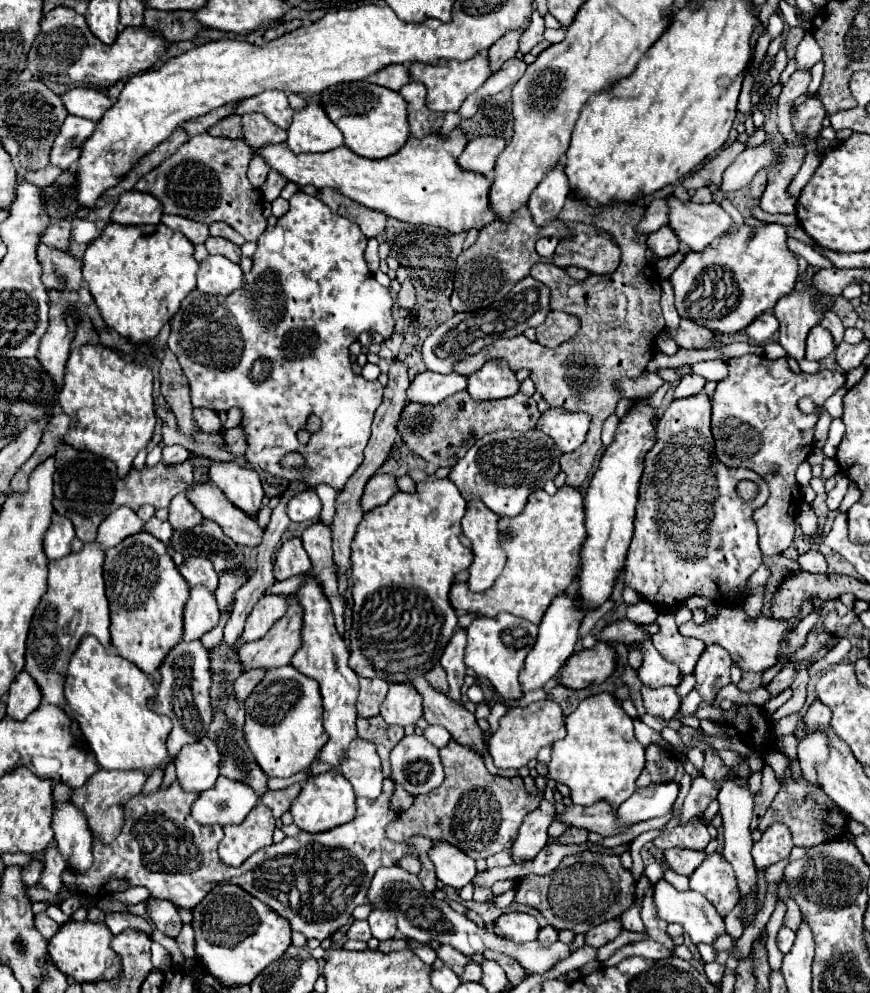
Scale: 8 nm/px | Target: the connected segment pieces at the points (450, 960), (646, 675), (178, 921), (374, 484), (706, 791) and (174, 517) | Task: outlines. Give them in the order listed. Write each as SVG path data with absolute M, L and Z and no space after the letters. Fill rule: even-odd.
M448 944L440 946L440 948L436 950L436 956L438 956L438 960L442 960L448 968L452 968L456 974L460 974L462 968L470 962L468 956L464 956L462 952L458 952L456 948L452 948L452 946L448 946Z
M644 636L644 640L640 640L640 648L644 654L644 662L638 670L638 676L644 684L648 684L652 688L678 686L680 684L680 678L682 678L680 670L656 652L654 644L650 642L650 636Z
M148 900L148 912L150 912L150 918L152 922L156 924L156 928L170 936L170 938L176 938L182 930L182 918L178 914L178 908L168 902L168 900Z
M374 474L366 488L364 488L364 494L362 494L362 500L360 500L360 506L364 512L372 510L372 508L378 508L382 506L394 492L398 492L396 488L396 482L394 482L394 476L390 474Z
M704 776L692 780L692 788L690 788L688 796L684 798L684 804L682 804L682 810L680 810L680 824L688 822L690 818L694 818L698 814L704 814L704 810L708 808L708 804L718 796L722 784L724 782L720 782L720 784L714 782L712 784Z
M182 492L170 502L168 522L174 530L192 530L196 524L202 522L202 516L196 512L196 508L192 508L192 504L188 504L186 494Z

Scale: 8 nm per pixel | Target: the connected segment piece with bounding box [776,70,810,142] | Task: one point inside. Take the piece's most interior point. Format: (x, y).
(796, 86)

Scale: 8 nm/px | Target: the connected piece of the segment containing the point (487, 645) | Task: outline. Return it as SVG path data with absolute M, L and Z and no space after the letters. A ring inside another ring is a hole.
M500 612L494 618L478 616L472 620L472 624L466 628L466 650L464 650L464 664L476 672L478 678L488 680L496 692L504 700L520 700L522 688L520 688L520 670L524 668L524 658L530 652L530 648L536 642L538 626L530 624L524 618L516 618L508 612Z

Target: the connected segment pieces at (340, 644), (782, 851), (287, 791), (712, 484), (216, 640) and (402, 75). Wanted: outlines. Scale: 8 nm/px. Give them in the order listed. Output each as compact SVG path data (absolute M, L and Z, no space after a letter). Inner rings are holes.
M308 578L296 592L296 600L304 610L302 620L302 646L298 648L296 656L292 658L292 666L306 674L308 678L318 680L322 700L324 700L324 730L328 732L330 740L322 748L318 760L340 766L348 744L358 736L356 734L356 696L358 696L358 674L352 672L348 666L348 648L344 640L338 636L332 620L330 602L320 586L318 580Z
M772 824L762 838L754 844L752 856L758 868L768 868L784 858L790 856L790 850L794 848L792 844L792 834L788 826L784 824Z
M292 784L292 786L288 786L288 788L284 788L284 790L276 790L276 792L266 792L264 796L262 796L262 804L266 804L270 810L272 810L272 816L274 818L280 818L284 812L288 812L288 808L290 808L290 802L294 800L294 796L300 792L300 784Z
M700 392L690 398L672 400L668 410L656 424L656 444L646 454L644 474L640 480L640 496L636 504L634 538L628 548L624 564L624 584L634 588L642 600L650 602L660 614L680 606L692 596L710 598L716 606L740 604L740 598L748 578L762 564L762 552L758 548L758 532L752 520L752 512L768 500L768 486L756 472L744 468L728 468L716 460L714 440L710 432L710 398ZM752 480L758 486L758 494L752 500L742 500L736 492L738 482Z
M232 607L226 611L217 626L210 630L210 632L204 634L204 636L202 636L202 638L200 639L203 646L208 650L216 647L221 643L223 639L223 630L227 620L230 618L231 612Z
M396 64L396 66L384 66L382 70L370 74L370 76L368 76L368 82L398 92L404 84L410 82L410 76L408 76L408 68L406 68L406 66Z

